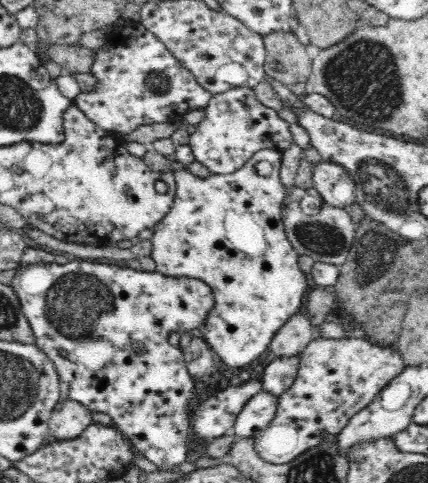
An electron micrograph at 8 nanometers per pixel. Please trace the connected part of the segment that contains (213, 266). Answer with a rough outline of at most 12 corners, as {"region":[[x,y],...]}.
{"region":[[282,152],[174,171],[154,226],[166,277],[215,302],[222,366],[268,351],[308,291],[281,216]]}

